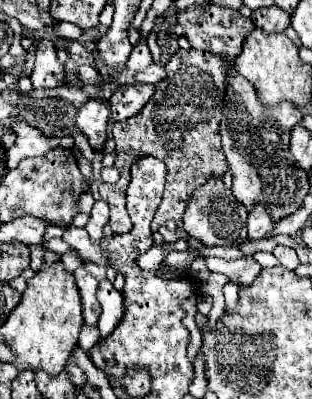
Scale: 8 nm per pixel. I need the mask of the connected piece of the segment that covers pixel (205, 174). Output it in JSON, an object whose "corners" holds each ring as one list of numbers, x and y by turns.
{"corners":[[178,50,166,64,166,78,156,84,152,100,144,106,140,116,132,120,122,120,112,126,112,136,116,140,116,162,120,170,120,180,116,184,100,186,102,200,110,206,110,226,114,234,126,234,132,230,132,220,126,209,126,188,130,182,130,166,144,158,152,156,166,164,166,188,162,202,152,220,152,232,158,232,168,220,180,222,186,210,192,192,206,184,208,180,220,180,228,170,226,156,220,144,220,120,224,106,224,92,228,86,228,70,220,56,200,50]]}

